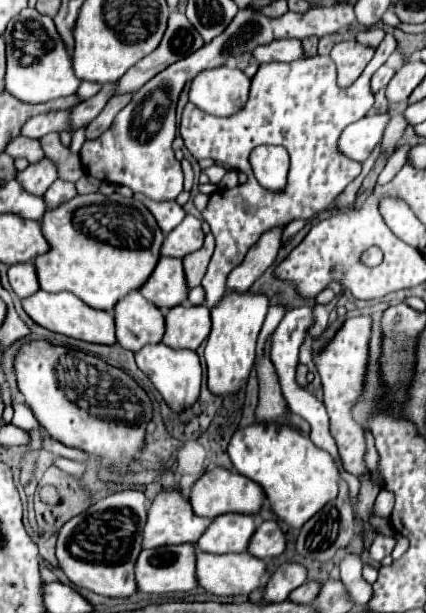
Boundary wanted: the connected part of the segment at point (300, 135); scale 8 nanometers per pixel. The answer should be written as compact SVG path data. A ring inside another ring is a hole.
M386 34L366 70L348 88L338 86L336 66L330 56L314 56L298 58L298 62L288 64L260 64L250 84L248 102L234 116L216 118L202 112L194 104L184 106L180 136L184 138L190 154L197 160L210 158L217 164L248 174L246 184L240 184L232 190L216 190L202 212L202 218L210 224L216 240L214 256L202 280L208 308L216 306L216 302L222 298L230 270L242 262L246 252L266 230L284 228L298 218L310 220L318 212L326 210L336 196L342 194L342 190L360 174L362 166L342 156L336 148L336 142L348 124L364 118L372 108L374 94L370 92L370 78L388 60L396 46L396 38ZM260 144L280 144L290 154L290 172L282 192L266 192L266 188L262 188L252 174L248 156Z

